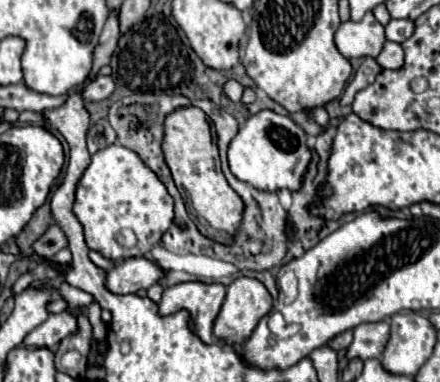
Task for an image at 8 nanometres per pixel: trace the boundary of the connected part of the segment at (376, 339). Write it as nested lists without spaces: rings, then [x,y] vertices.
[[[361,323],[353,329],[353,343],[347,349],[347,359],[359,357],[363,361],[381,357],[381,351],[389,337],[389,323]]]

